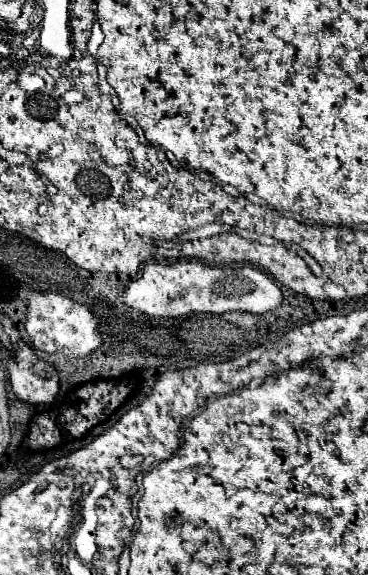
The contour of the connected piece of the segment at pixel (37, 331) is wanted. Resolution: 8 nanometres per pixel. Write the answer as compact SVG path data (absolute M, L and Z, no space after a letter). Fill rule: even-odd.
M32 291L28 295L28 313L26 313L26 331L30 335L30 341L34 349L44 353L64 353L66 357L84 357L90 355L100 343L102 335L98 331L98 321L92 317L90 309L86 305L72 303L72 299L66 299L58 293L36 293Z

